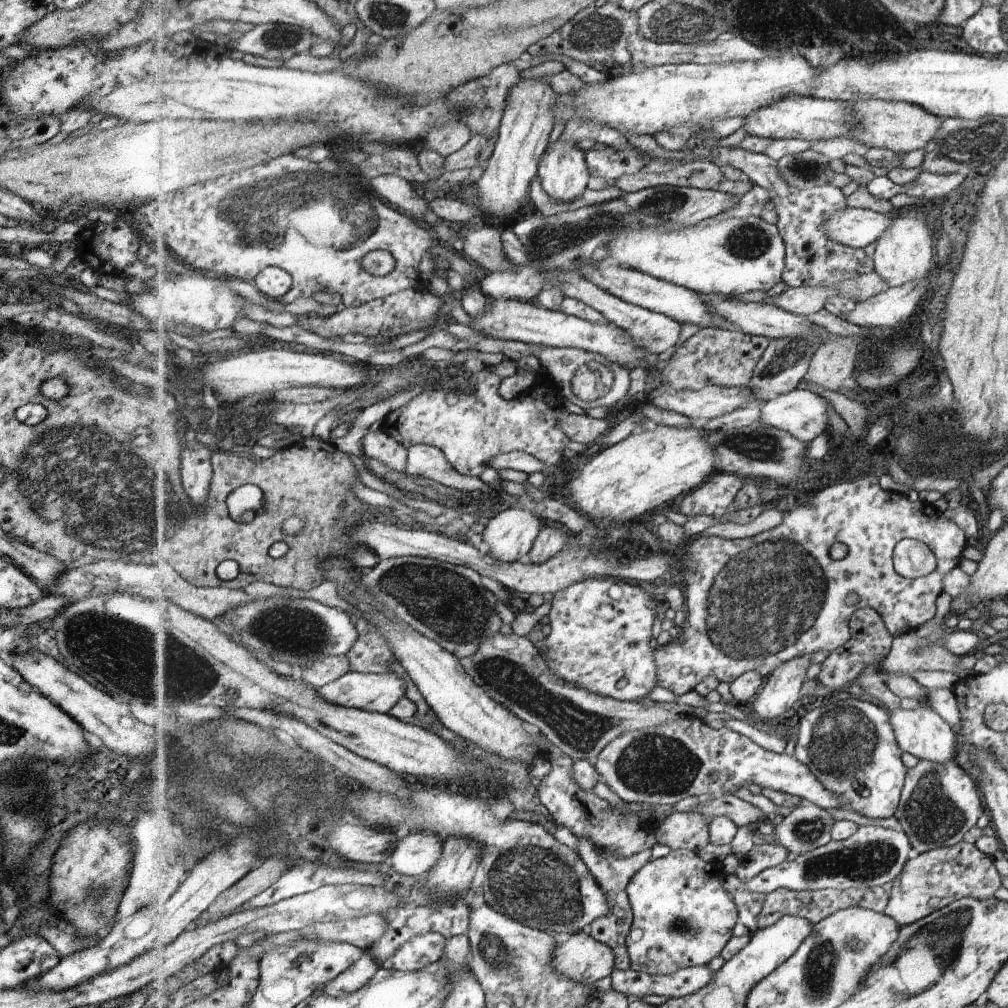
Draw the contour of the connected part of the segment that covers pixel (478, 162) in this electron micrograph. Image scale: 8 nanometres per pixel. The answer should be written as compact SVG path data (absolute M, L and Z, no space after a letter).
M476 134L459 152L449 155L445 159L447 171L463 170L463 168L475 168L475 166L485 166L489 162L494 148L489 144L487 134Z

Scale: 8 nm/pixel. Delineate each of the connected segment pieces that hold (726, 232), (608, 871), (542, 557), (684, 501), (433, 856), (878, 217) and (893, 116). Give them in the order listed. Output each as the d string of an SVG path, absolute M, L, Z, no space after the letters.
M763 216L729 217L720 221L711 218L684 227L670 225L673 227L667 228L659 225L623 227L611 233L608 242L610 255L615 256L622 267L637 269L659 280L666 280L708 295L737 296L737 294L755 292L755 290L767 291L783 280L785 256L787 256L785 254L785 242L783 242L777 226L767 222Z
M577 838L577 850L589 871L606 892L625 890L631 878L651 860L651 849L629 858L617 858L607 848L595 846L591 838Z
M556 523L555 526L545 526L539 532L537 541L526 557L527 562L533 564L545 563L562 552L572 539L567 529Z
M718 472L709 476L699 488L678 498L679 513L685 516L725 516L737 509L737 494L747 484L747 478Z
M410 832L397 840L390 857L392 868L404 875L419 877L441 860L444 844L441 836L433 832Z
M847 206L824 220L824 231L839 244L862 248L876 243L893 224L894 217Z
M871 99L853 102L853 104L858 122L850 136L870 148L885 147L900 154L913 152L919 148L925 149L929 142L936 138L944 123L940 116L907 101Z

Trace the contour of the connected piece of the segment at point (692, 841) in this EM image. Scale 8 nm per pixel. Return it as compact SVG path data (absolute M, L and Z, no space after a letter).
M699 812L671 813L661 821L655 834L657 843L667 845L671 850L698 852L711 842L707 818Z

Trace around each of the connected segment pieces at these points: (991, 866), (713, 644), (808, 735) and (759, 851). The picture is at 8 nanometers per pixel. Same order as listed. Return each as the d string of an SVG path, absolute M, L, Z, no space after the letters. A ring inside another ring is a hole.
M964 841L955 846L919 853L905 865L903 872L895 880L895 888L884 913L905 928L956 900L965 897L991 898L999 890L999 886L1003 886L1003 874L997 872L994 859L981 852L975 844Z
M875 476L835 484L813 495L809 504L793 506L789 503L783 512L783 524L773 530L747 539L703 536L682 552L688 613L679 638L672 638L655 650L659 687L679 696L694 695L695 686L709 676L715 676L719 682L733 683L743 674L755 671L767 679L785 662L819 651L832 653L846 646L851 637L851 618L861 608L870 607L879 612L894 639L917 630L927 620L931 621L937 612L935 602L943 594L943 577L963 558L967 544L965 532L946 518L945 513L935 510L933 504L921 500L911 502L908 495L883 490ZM904 539L925 542L933 550L938 559L933 574L917 580L893 576L893 560L889 558L893 558L893 550ZM837 542L848 549L842 560L833 560L829 554L831 546ZM853 593L859 596L859 601L849 605L847 596Z
M847 695L838 696L836 699L832 699L831 702L816 707L803 716L800 722L797 744L794 749L794 756L802 764L805 764L805 767L809 766L809 770L815 774L815 778L817 778L827 790L831 790L833 794L837 794L837 798L839 798L839 796L843 798L845 809L850 808L861 816L870 819L887 819L891 816L896 816L899 804L901 804L903 788L910 770L903 764L903 753L905 752L902 750L902 747L899 746L895 728L893 727L893 724L891 724L891 714L888 711L888 708L885 706L879 707L877 704L873 704L873 702L863 702L863 700L850 698L847 697Z
M777 843L756 846L739 861L735 874L741 882L746 883L764 870L783 864L789 858L789 853L785 846Z

